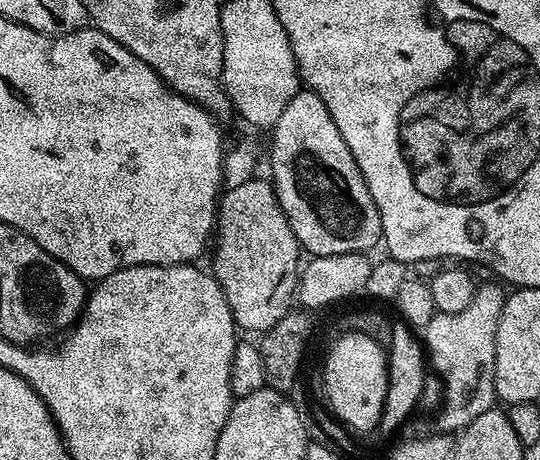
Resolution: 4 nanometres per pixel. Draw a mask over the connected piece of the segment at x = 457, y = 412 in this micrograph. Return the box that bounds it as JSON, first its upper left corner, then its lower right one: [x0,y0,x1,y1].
[422,285,506,436]

